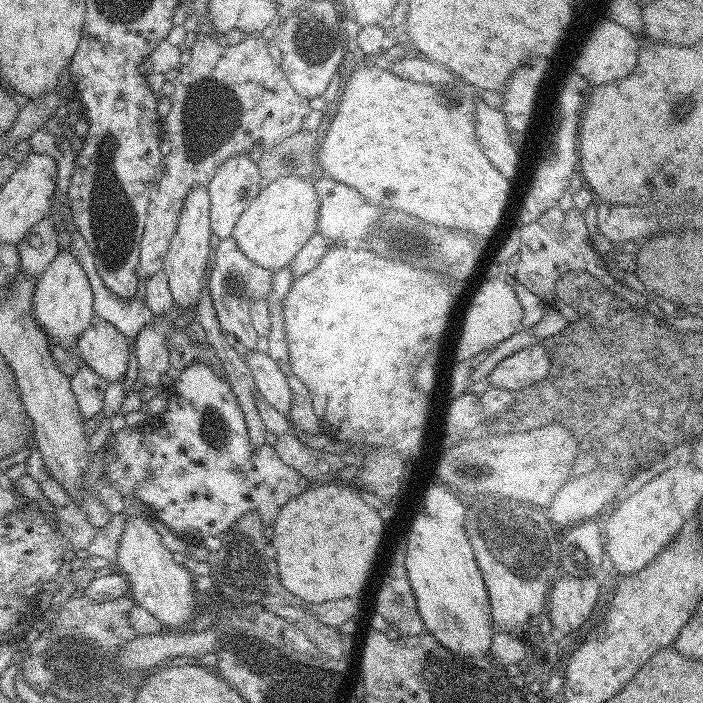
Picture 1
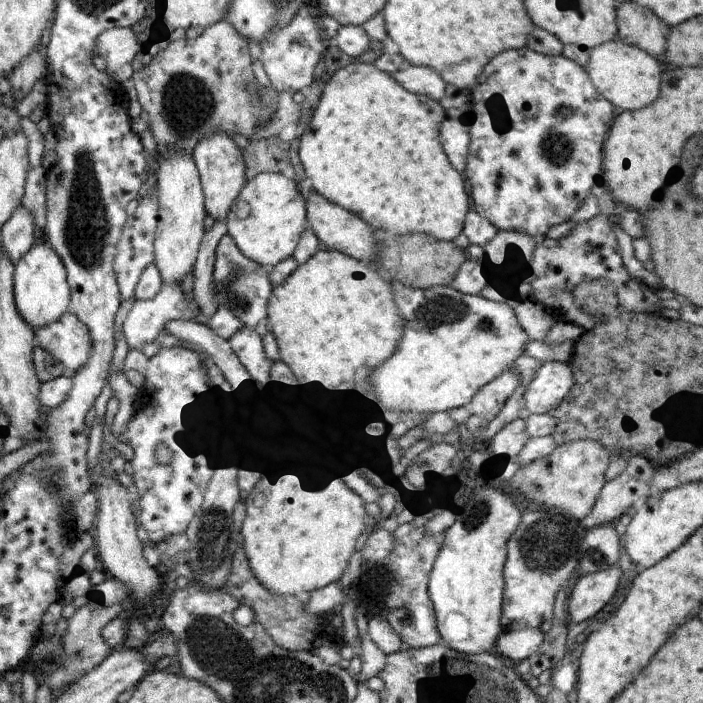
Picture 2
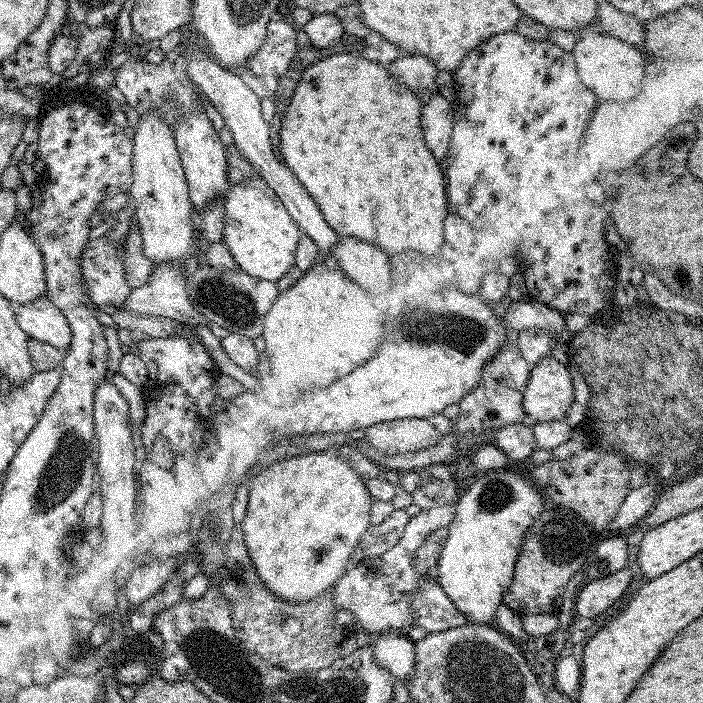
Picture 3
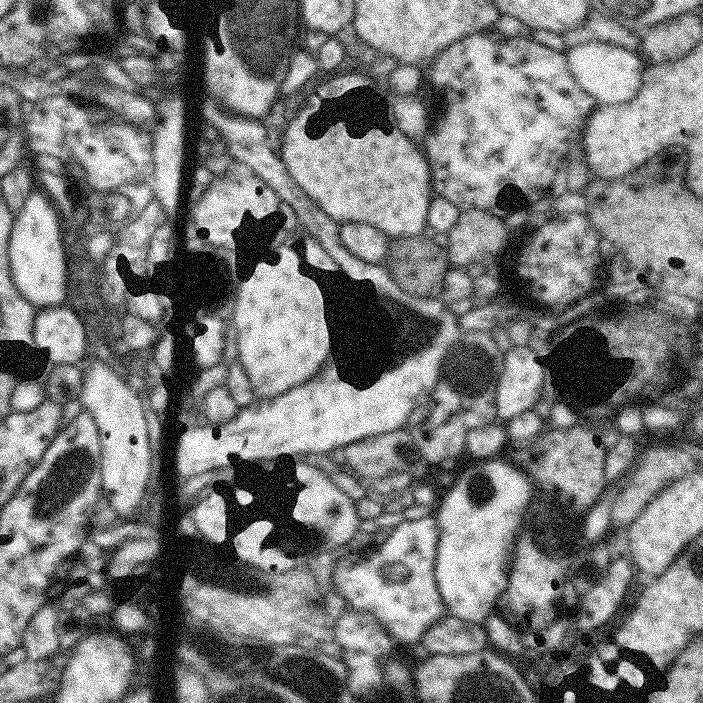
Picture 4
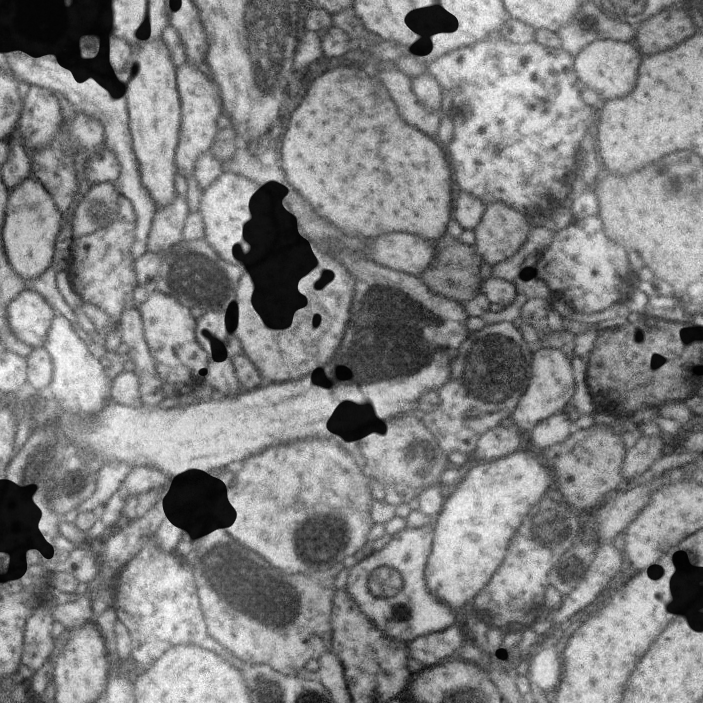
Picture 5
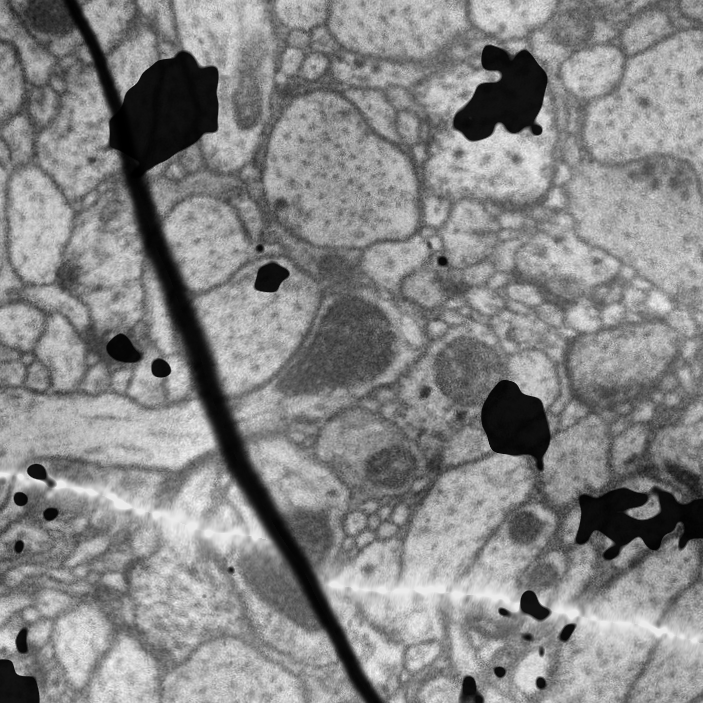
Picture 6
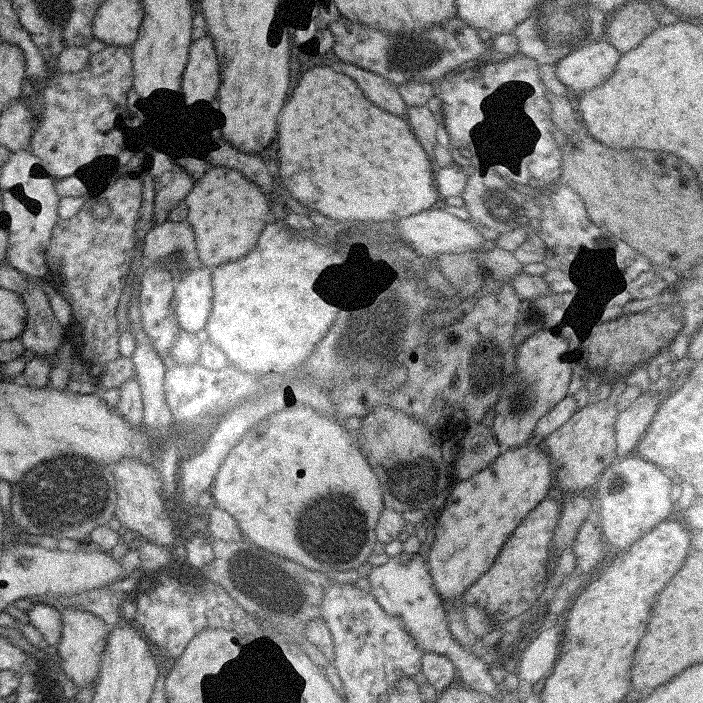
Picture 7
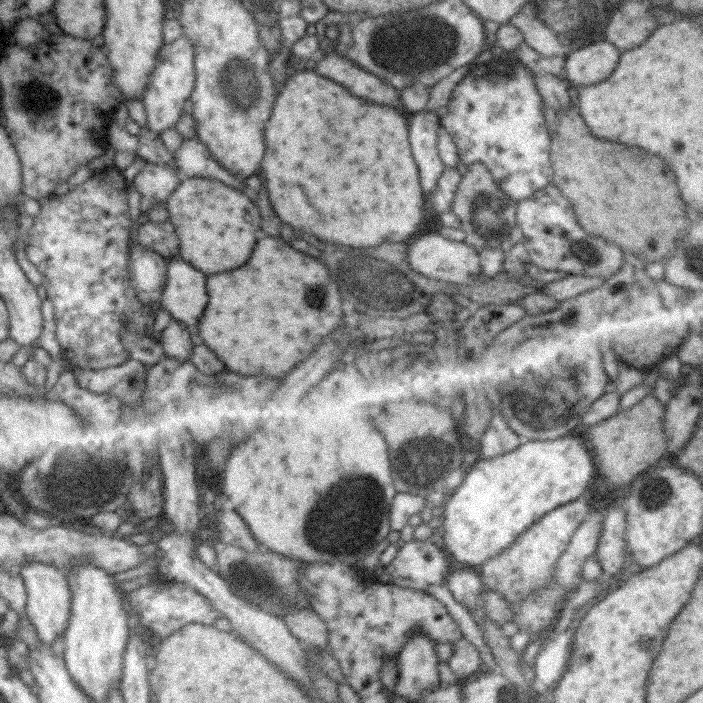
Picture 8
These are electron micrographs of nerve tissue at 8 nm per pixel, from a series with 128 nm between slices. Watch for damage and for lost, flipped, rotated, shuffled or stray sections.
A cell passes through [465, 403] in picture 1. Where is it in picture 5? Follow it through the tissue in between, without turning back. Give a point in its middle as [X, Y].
[499, 442]

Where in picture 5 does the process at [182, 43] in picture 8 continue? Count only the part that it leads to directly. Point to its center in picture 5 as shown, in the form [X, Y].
[201, 105]

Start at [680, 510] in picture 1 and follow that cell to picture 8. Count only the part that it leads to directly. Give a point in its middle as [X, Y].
[666, 506]

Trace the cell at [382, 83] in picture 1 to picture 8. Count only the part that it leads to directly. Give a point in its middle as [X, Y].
[342, 169]

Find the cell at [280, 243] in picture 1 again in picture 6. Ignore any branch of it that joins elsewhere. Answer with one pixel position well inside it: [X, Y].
[203, 239]

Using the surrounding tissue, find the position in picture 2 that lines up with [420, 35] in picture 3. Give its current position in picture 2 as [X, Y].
[426, 46]

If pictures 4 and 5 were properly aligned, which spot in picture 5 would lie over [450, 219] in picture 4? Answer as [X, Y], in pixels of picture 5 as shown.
[480, 221]

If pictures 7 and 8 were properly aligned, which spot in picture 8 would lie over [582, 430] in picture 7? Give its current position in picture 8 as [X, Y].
[617, 433]

